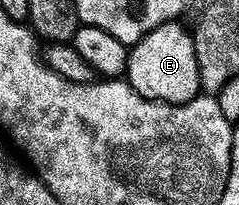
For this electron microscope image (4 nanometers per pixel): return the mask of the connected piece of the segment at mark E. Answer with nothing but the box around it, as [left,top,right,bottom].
[125,21,200,103]

